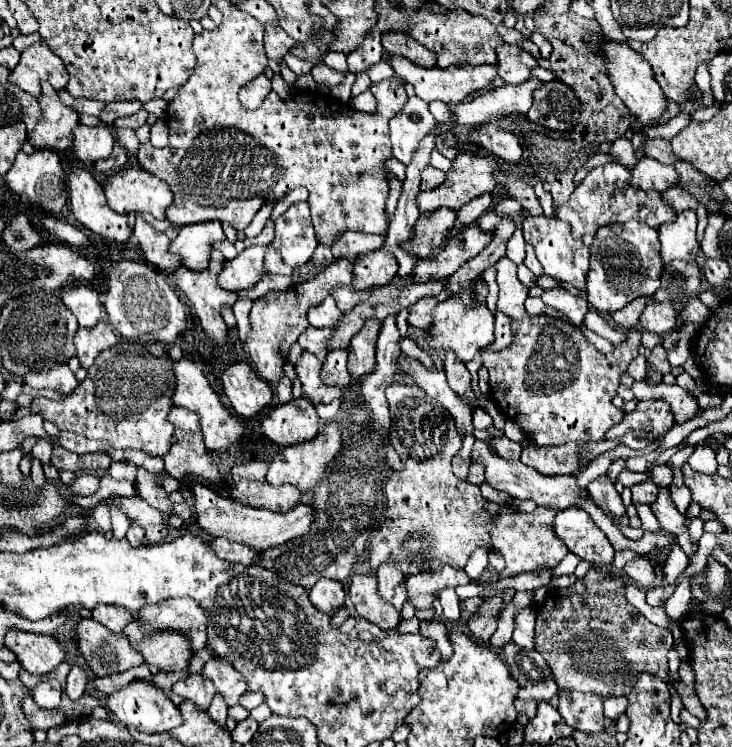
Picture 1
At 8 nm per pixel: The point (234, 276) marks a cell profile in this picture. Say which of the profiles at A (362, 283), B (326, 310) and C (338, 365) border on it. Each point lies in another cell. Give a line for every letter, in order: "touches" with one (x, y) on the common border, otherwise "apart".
A: apart
B: apart
C: apart

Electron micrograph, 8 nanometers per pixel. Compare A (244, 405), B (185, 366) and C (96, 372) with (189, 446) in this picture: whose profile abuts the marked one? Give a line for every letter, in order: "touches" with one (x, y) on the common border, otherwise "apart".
A: apart
B: touches (198, 424)
C: touches (174, 431)

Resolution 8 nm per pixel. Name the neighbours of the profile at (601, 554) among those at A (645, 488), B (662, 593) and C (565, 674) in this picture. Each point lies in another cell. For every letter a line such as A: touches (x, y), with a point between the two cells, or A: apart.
A: apart
B: apart
C: touches (600, 566)

